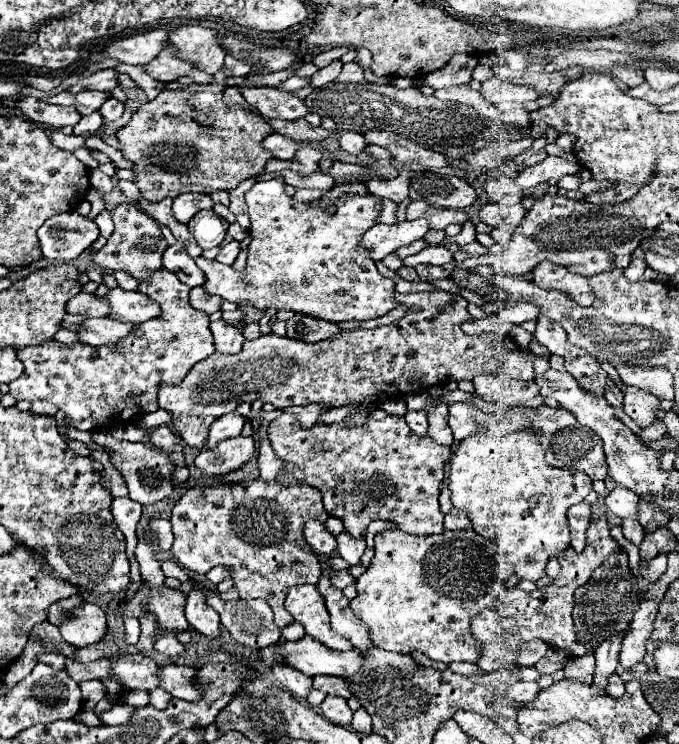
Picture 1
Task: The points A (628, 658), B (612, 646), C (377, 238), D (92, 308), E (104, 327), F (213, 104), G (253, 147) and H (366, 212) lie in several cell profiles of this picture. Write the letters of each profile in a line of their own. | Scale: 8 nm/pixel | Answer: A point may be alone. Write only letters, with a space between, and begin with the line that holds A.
A
B
C
D
E
F G
H

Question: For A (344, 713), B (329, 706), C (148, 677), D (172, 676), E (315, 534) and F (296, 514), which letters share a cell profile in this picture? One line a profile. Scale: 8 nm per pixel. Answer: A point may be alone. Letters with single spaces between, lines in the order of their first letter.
A B
C
D
E
F

